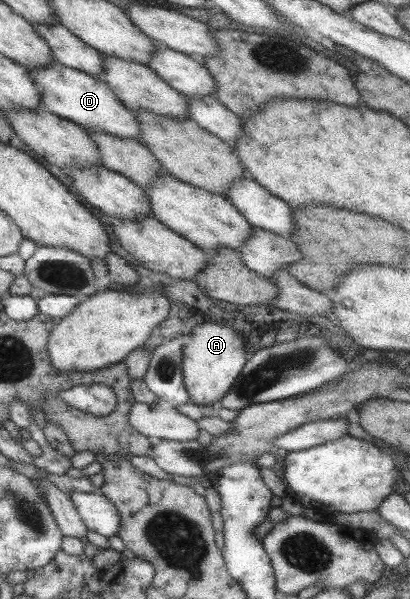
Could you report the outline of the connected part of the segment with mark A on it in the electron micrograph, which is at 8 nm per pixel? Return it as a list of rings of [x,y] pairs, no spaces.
[[[202,322],[196,325],[184,345],[183,386],[190,401],[196,404],[213,404],[226,396],[248,360],[244,335],[234,327]]]

